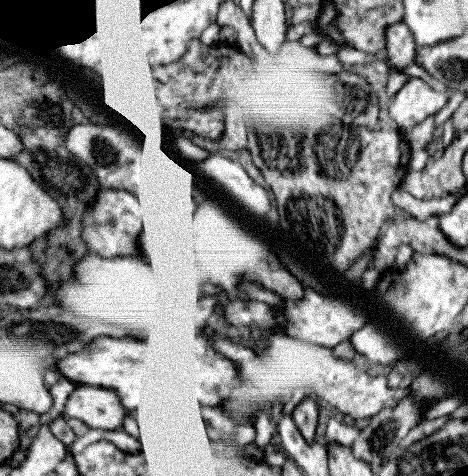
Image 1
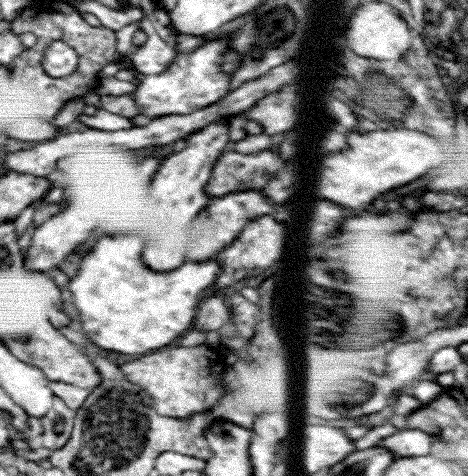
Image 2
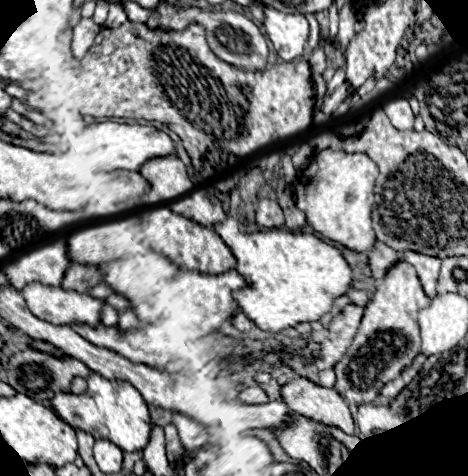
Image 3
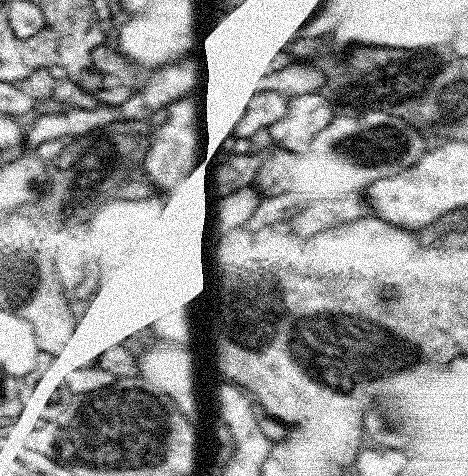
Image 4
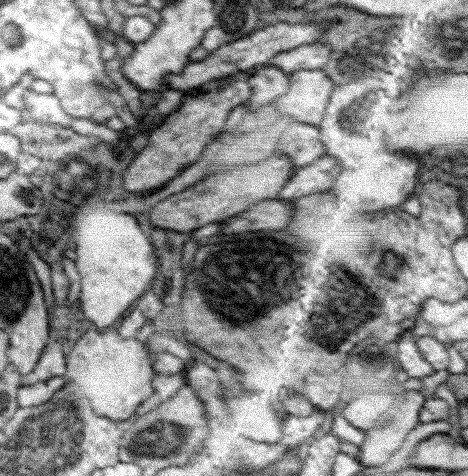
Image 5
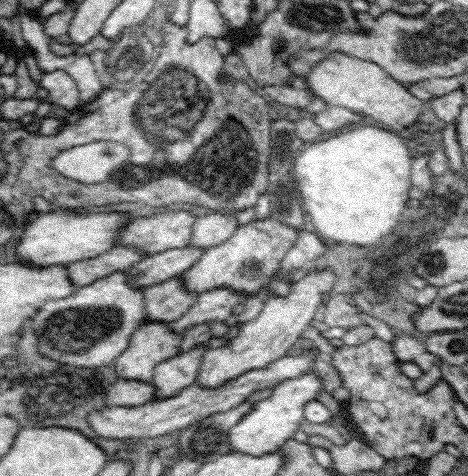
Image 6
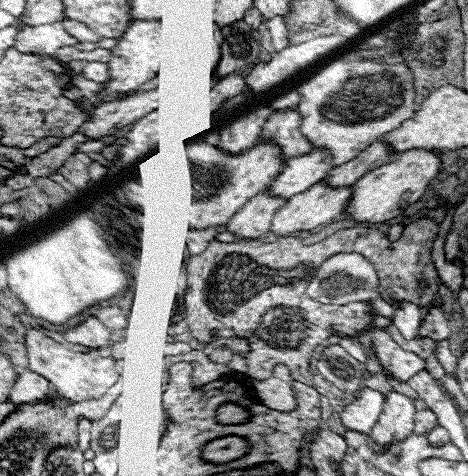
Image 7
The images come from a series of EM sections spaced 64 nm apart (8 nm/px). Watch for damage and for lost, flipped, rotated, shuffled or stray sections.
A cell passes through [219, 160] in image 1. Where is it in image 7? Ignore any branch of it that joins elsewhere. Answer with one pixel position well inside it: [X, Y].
[386, 192]

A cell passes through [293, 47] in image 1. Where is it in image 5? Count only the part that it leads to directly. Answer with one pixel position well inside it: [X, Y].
[464, 328]

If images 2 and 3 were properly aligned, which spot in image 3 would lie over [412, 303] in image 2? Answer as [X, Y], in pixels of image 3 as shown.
[129, 59]

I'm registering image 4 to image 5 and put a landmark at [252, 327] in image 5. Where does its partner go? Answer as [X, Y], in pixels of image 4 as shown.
[262, 349]

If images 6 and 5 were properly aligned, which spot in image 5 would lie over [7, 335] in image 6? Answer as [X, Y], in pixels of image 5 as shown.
[463, 70]

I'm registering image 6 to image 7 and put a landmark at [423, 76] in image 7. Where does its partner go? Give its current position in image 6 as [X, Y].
[15, 351]

